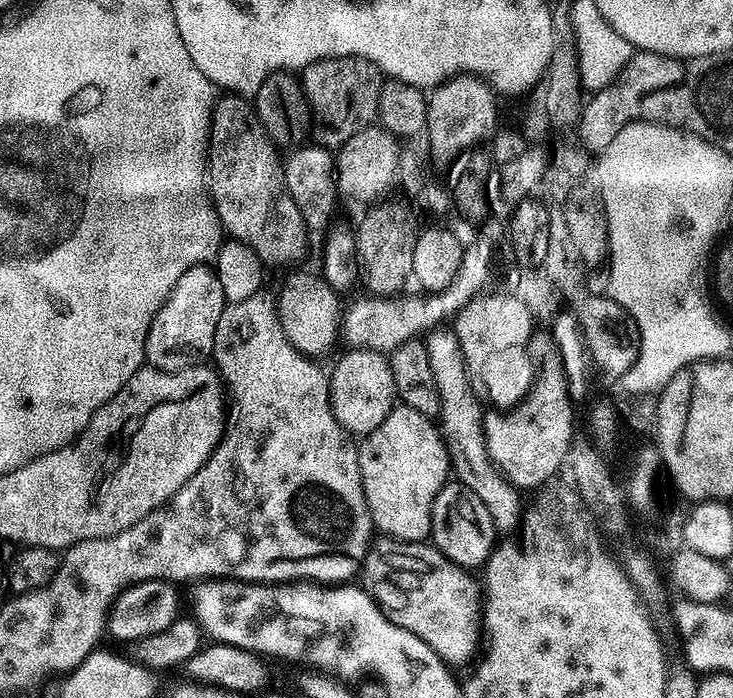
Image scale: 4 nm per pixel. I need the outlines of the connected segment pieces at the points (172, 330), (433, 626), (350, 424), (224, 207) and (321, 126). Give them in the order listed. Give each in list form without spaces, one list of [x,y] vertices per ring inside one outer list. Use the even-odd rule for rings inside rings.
[[[199,264],[186,270],[186,274],[178,278],[174,290],[170,290],[170,298],[166,298],[162,310],[154,314],[144,347],[145,361],[164,372],[203,365],[211,357],[214,330],[218,330],[218,318],[222,318],[225,303],[222,282],[218,282],[215,267]]]
[[[380,538],[369,548],[358,580],[390,622],[402,626],[402,630],[410,630],[410,634],[418,634],[418,638],[442,657],[445,664],[457,666],[475,654],[480,638],[482,644],[482,584],[472,576],[475,575],[469,569],[450,562],[450,558],[443,556],[431,543]]]
[[[354,348],[345,351],[345,356],[333,366],[328,376],[328,393],[332,403],[332,413],[336,421],[344,427],[353,437],[363,438],[378,430],[382,422],[386,422],[386,414],[396,407],[398,397],[394,386],[394,374],[389,357],[383,352],[371,352],[365,348]]]
[[[224,94],[216,101],[216,105],[212,108],[212,132],[208,136],[208,191],[212,198],[212,204],[216,207],[216,213],[220,219],[221,226],[224,227],[225,233],[233,240],[241,240],[246,246],[250,246],[250,250],[254,250],[254,254],[258,254],[258,258],[264,261],[265,265],[272,264],[292,264],[288,266],[296,266],[300,259],[304,256],[304,251],[308,248],[308,239],[310,233],[308,227],[304,225],[302,214],[298,210],[298,206],[294,202],[294,198],[288,193],[286,186],[286,178],[284,177],[284,166],[282,156],[276,145],[273,144],[271,138],[261,128],[260,121],[254,115],[254,108],[247,99],[231,94]]]
[[[335,56],[309,64],[302,72],[303,92],[314,123],[310,136],[321,148],[339,150],[343,144],[363,128],[377,123],[378,98],[385,77],[368,60],[357,56]]]

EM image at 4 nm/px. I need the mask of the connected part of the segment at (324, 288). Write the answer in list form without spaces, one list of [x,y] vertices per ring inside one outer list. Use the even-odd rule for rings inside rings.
[[[300,270],[289,271],[292,273],[285,278],[280,293],[275,293],[276,317],[280,320],[286,338],[299,352],[309,358],[320,358],[338,338],[342,326],[341,297],[326,283],[323,275],[296,271]]]

